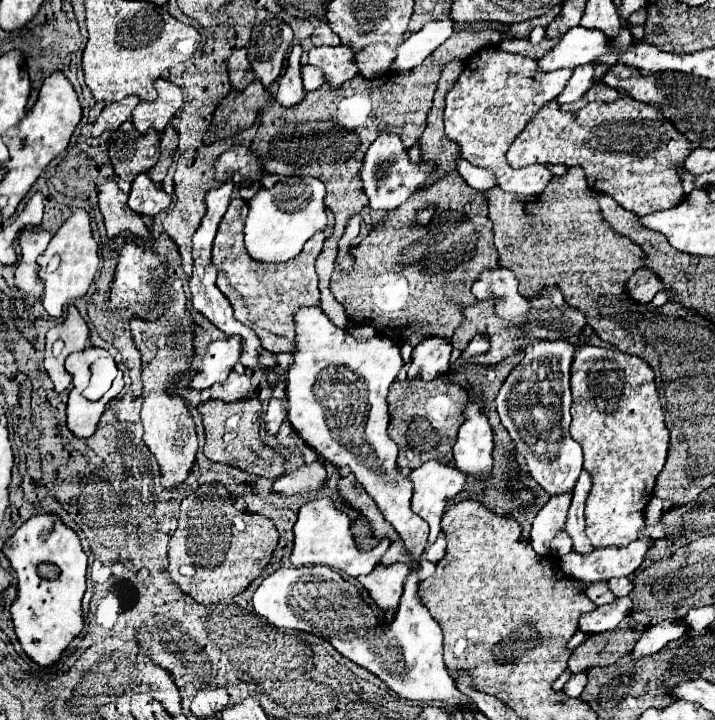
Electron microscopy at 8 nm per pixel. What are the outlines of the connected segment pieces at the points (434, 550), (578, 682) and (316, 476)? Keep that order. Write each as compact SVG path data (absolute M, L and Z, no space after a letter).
M441 532L437 542L427 548L427 558L431 558L431 562L439 562L443 556L445 556L445 534Z
M585 672L573 674L573 676L569 678L569 682L563 686L563 692L565 692L569 698L577 698L577 696L581 694L581 690L585 688L585 678L587 678Z
M317 460L311 466L303 464L295 472L287 472L281 478L277 478L271 486L271 492L279 496L295 496L303 492L313 492L325 484L325 478L327 478L325 464Z

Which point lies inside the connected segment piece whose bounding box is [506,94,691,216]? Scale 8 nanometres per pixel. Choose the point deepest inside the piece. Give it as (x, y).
(629, 151)

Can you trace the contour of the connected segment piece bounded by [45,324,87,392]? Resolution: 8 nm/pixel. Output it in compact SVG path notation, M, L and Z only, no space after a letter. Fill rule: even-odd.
M57 324L47 332L47 346L45 346L45 370L55 384L55 392L63 392L71 386L71 376L63 368L65 358L71 352L85 350L87 338L81 332L75 332L67 324Z

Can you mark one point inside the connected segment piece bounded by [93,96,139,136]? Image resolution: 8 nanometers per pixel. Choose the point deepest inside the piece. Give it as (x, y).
(114, 114)

